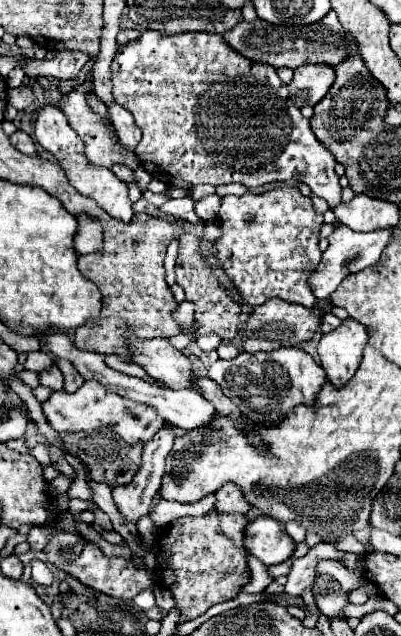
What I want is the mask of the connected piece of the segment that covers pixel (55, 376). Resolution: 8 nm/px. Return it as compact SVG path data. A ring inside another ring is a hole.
M56 365L40 371L38 379L40 379L40 385L46 385L46 387L50 387L54 391L64 389L64 377L62 377L62 373L60 373L60 369Z

